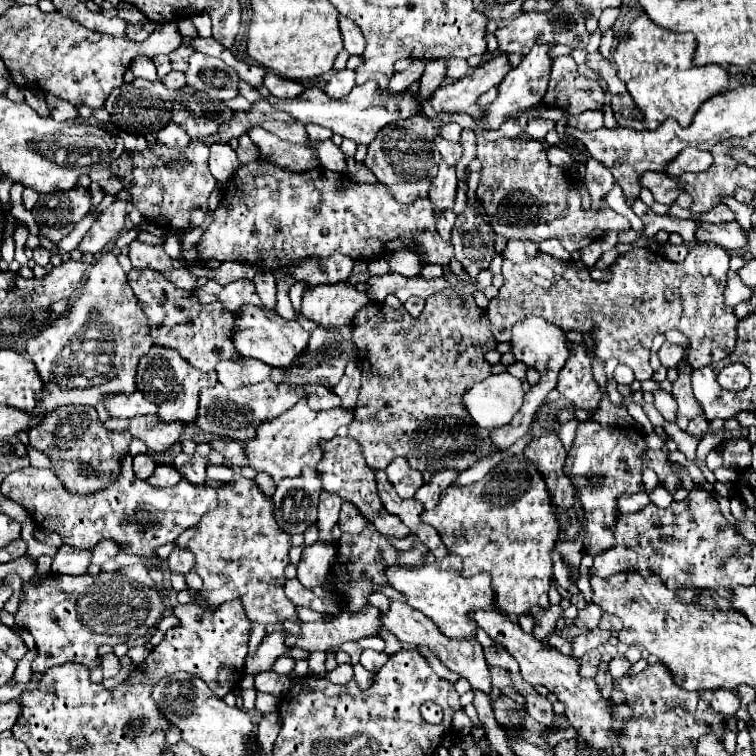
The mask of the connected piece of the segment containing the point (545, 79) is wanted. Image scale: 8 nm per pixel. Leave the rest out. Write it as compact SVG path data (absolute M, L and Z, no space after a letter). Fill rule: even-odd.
M537 44L537 46L533 46L531 52L521 60L521 64L507 74L507 78L499 86L497 100L487 106L487 116L481 118L481 120L485 120L485 128L499 128L515 112L529 110L531 106L541 104L541 100L547 92L547 84L549 84L549 74L551 74L551 64L553 64L553 56L549 56L549 50L553 46L555 44Z

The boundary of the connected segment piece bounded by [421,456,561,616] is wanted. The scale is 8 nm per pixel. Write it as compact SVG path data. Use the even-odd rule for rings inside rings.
M507 456L481 482L475 482L471 486L457 486L457 484L449 486L441 494L439 504L433 510L425 510L421 514L421 520L425 524L431 524L439 532L443 544L451 552L457 552L463 556L465 578L482 572L491 574L495 600L501 612L519 616L519 614L527 614L531 606L549 608L547 592L549 592L551 576L553 576L551 552L559 538L561 526L555 520L545 480L535 470L535 466L531 466L525 458Z

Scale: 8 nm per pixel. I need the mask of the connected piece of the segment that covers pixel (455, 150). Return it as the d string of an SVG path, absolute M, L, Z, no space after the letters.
M437 136L434 140L437 150L441 152L441 156L443 156L443 160L447 162L447 164L457 164L459 162L459 158L463 156L463 148L461 148L461 144L459 142L451 142L451 140L445 140L445 138L441 138L441 136Z

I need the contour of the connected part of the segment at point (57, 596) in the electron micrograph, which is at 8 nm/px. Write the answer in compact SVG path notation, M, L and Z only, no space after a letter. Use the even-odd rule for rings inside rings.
M49 574L39 584L23 582L21 594L23 600L15 614L15 622L35 638L37 656L33 660L33 672L45 672L65 662L79 662L95 668L101 662L97 654L99 646L145 640L151 628L163 618L163 600L159 592L125 574Z

